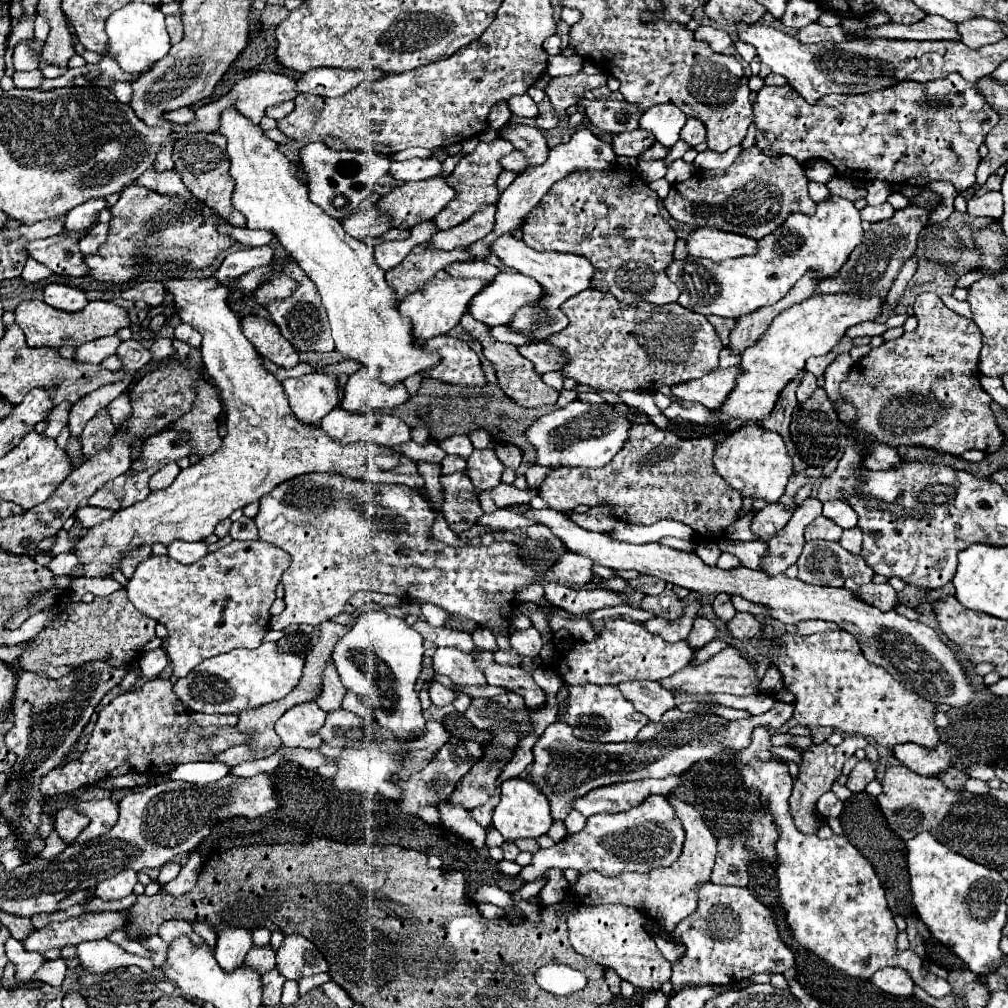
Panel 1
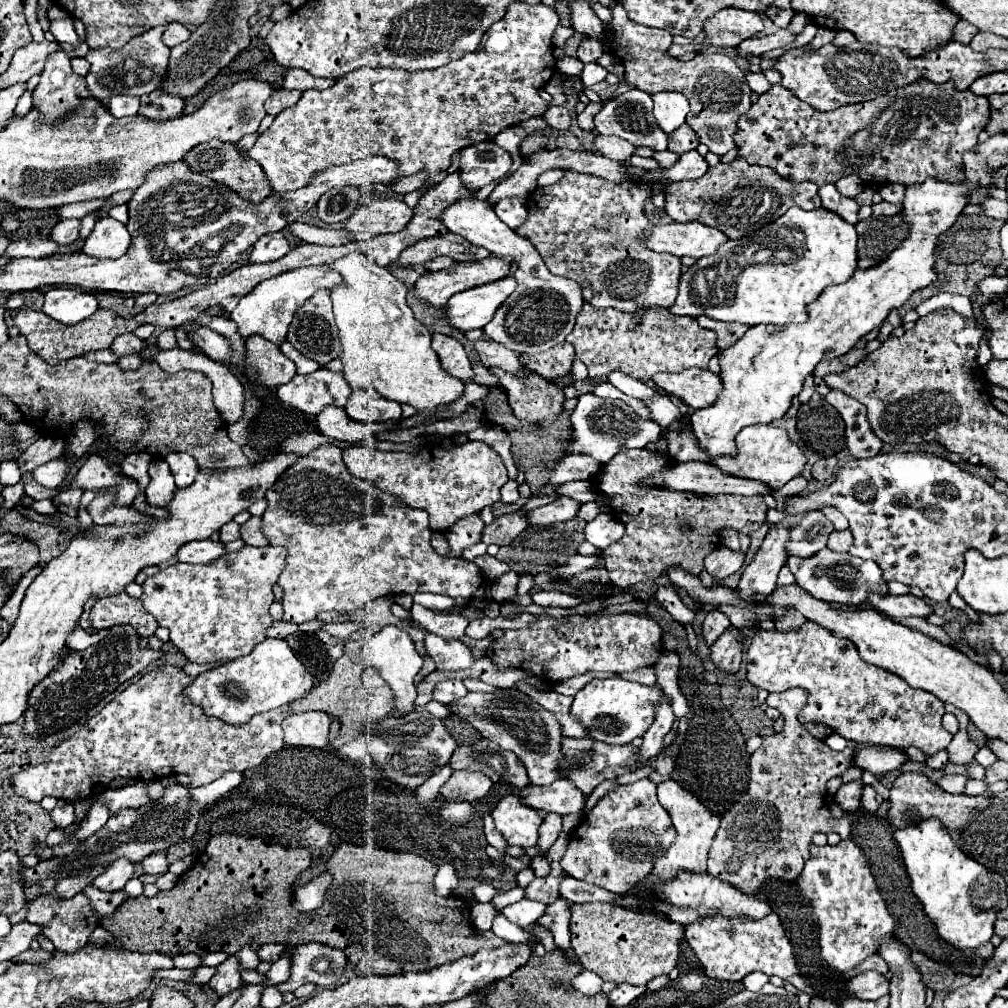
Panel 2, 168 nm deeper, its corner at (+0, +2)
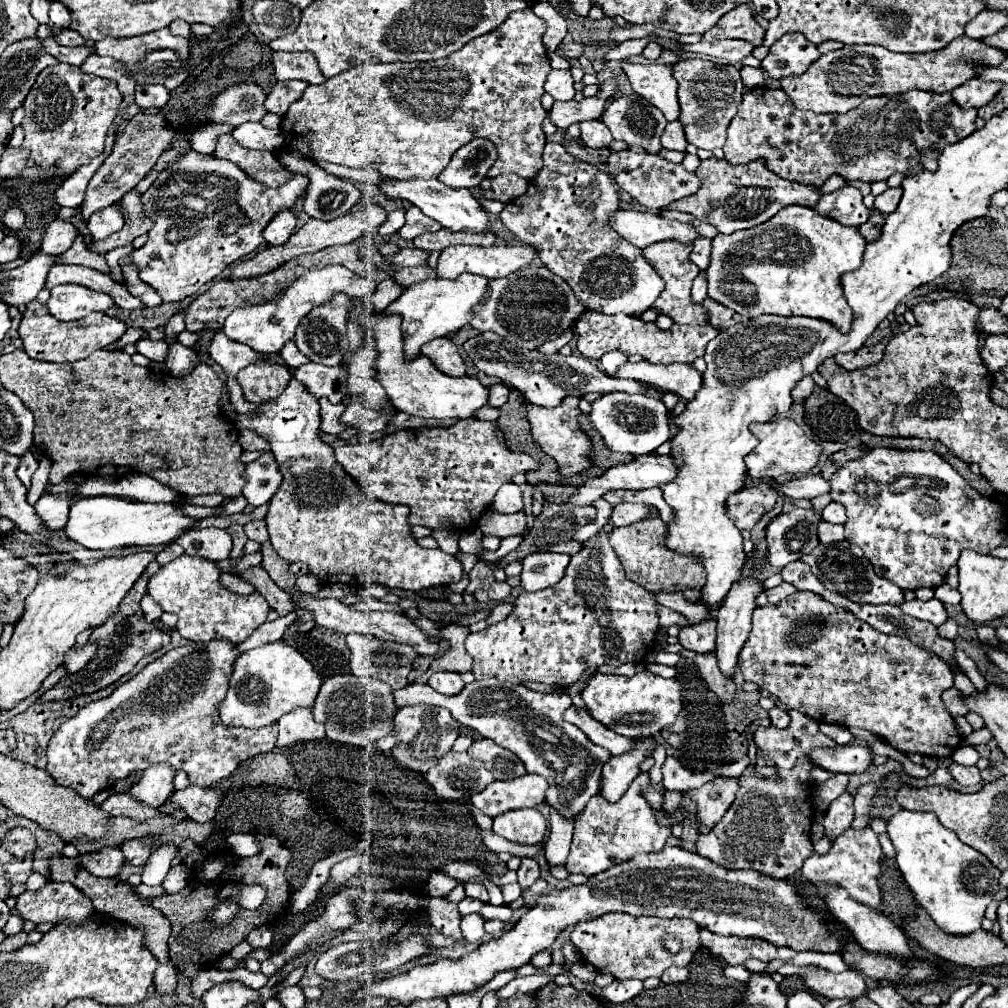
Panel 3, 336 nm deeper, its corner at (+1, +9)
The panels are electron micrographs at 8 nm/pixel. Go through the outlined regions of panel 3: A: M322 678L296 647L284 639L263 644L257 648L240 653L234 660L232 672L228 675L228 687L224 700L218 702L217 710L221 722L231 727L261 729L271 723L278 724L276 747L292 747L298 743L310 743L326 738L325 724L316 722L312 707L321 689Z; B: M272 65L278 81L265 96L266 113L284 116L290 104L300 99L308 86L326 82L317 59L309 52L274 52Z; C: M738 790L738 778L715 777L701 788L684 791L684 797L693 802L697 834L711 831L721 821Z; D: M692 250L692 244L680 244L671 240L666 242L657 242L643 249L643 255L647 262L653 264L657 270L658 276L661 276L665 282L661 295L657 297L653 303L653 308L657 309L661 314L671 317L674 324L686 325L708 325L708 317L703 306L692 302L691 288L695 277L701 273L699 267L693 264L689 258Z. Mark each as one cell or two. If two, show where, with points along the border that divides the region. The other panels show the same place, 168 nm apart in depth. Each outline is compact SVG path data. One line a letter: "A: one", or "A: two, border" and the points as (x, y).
A: two, border (311, 708), (296, 707), (287, 711), (276, 723)
B: two, border (278, 81), (299, 79), (309, 85)
C: one
D: one

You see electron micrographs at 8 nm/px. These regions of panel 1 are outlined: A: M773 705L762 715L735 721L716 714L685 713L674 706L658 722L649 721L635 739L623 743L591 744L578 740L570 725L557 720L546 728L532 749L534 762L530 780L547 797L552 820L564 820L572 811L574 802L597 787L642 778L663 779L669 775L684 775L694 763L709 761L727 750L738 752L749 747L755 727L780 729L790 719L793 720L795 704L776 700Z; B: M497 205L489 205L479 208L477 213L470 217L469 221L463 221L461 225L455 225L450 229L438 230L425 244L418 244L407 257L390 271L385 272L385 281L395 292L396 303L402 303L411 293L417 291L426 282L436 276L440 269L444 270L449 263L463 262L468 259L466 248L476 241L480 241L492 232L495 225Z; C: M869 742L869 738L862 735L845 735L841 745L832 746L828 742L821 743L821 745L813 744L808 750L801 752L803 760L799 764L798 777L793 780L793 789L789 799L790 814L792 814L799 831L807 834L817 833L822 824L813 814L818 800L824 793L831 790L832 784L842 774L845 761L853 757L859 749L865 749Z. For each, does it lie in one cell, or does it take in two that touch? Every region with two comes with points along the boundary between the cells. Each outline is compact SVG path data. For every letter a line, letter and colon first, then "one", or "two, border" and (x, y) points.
A: one
B: two, border (424, 245), (429, 249), (443, 251), (460, 247), (465, 248)
C: one

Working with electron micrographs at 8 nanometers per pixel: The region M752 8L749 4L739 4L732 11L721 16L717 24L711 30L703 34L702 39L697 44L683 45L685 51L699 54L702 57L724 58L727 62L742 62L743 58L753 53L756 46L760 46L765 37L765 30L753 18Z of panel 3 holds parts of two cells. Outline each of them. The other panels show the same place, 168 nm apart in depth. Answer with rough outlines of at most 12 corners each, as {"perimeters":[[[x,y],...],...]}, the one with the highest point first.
{"perimeters":[[[747,3],[739,4],[702,35],[712,43],[741,39],[760,46],[766,31]],[[741,39],[683,45],[702,57],[742,62],[754,46]]]}

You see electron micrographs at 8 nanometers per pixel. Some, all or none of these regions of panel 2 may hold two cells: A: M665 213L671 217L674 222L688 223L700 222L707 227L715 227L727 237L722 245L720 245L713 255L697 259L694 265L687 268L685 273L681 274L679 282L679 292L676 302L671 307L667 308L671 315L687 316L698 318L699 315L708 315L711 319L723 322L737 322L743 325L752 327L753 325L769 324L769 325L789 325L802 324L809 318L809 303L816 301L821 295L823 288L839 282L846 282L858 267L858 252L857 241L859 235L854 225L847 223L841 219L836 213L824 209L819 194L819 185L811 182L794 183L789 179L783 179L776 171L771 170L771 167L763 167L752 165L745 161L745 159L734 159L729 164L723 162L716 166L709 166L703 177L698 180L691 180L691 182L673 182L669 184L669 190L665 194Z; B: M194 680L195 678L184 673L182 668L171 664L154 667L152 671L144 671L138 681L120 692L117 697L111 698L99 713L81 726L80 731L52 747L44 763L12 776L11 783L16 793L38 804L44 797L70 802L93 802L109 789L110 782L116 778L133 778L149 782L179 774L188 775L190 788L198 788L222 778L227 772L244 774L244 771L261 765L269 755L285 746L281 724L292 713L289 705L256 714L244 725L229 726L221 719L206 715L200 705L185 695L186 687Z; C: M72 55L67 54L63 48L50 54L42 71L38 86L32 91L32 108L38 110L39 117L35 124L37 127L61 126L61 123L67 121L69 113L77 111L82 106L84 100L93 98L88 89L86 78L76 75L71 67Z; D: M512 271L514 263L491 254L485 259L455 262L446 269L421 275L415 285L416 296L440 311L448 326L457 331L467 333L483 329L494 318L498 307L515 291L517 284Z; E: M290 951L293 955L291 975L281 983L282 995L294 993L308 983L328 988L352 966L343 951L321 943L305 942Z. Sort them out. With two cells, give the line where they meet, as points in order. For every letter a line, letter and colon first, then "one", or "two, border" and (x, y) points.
A: two, border (820, 207), (806, 210), (797, 205), (792, 206), (753, 233), (737, 239), (727, 239)
B: one
C: one
D: two, border (511, 274), (455, 292), (447, 300), (441, 311)
E: one

